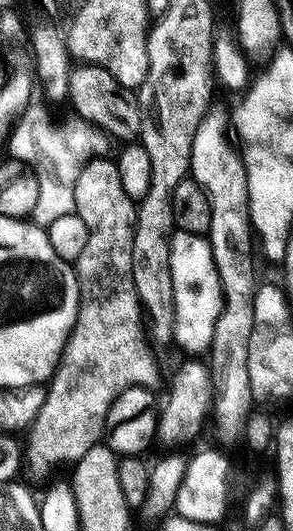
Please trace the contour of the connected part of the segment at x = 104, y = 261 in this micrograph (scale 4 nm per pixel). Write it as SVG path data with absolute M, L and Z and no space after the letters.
M97 156L91 162L87 162L82 168L82 172L78 176L78 180L74 184L74 204L76 205L75 213L86 222L89 228L86 248L82 254L75 260L76 279L78 280L78 288L80 289L80 307L78 308L78 316L76 323L72 329L72 334L68 338L67 344L64 345L64 353L60 356L60 364L56 368L56 373L52 375L46 386L46 400L42 400L42 408L38 411L38 416L34 416L32 425L26 431L28 437L28 446L23 447L22 454L26 459L26 470L29 470L36 478L44 478L51 472L55 466L60 466L63 462L67 464L75 464L79 458L86 456L86 452L90 452L90 448L94 448L104 437L104 417L110 412L110 404L114 404L114 400L122 392L126 392L126 388L131 386L146 386L156 388L160 382L160 366L156 363L156 354L153 343L150 341L150 335L146 329L146 315L143 306L138 300L138 292L134 288L134 280L132 279L132 245L134 244L134 232L136 231L136 208L137 203L130 196L126 196L125 190L122 188L122 179L118 177L118 168L115 161L108 156Z

